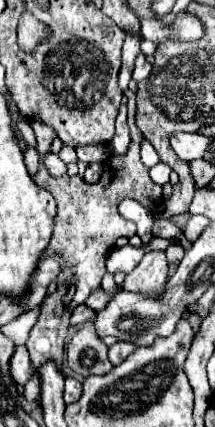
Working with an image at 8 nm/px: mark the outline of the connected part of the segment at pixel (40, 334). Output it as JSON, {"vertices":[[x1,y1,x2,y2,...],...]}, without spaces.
{"vertices":[[130,89,124,91,126,95,126,107,128,107,128,127,130,127,130,149,124,157,110,157,110,161,104,163,104,171,102,171,102,177,98,183,90,185,86,183,84,179,80,179,78,175,76,177,60,177,60,179,54,179,48,175,46,167,40,165,40,171,34,175,34,181,38,187,44,187,46,191,50,191,58,203,58,215,56,215,56,235,52,235,52,243,48,247,48,255,44,257,52,257,54,253,62,255,64,257,64,265,60,269,60,275,58,275,58,291,50,297,46,297,46,301,42,303,42,311,40,311,40,317,36,321,36,325,32,327,32,333,30,333,30,339,26,341,26,349,30,353,30,363,32,363,32,375,38,375,40,367,46,363,46,361,54,361,58,371,64,375,64,341,66,341,66,331,68,331,68,325,70,325,70,315,74,311,76,305,84,303,88,299,88,295,100,287,100,281,106,273,106,257,110,253,110,249,116,245,116,239,118,237,132,237,136,233,136,225,132,225,130,221,122,219,120,213,118,213,118,203,128,197,128,199,136,199,140,201,144,207,148,207,150,211,156,211,156,207,160,205,162,201,162,187,156,185,150,175,148,175,148,167,140,161,140,141,142,141,142,135,140,135,140,129,136,127,136,97]]}

